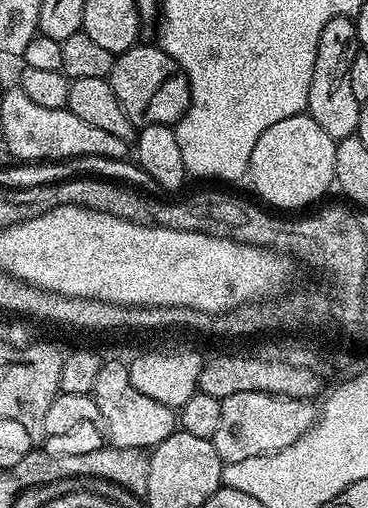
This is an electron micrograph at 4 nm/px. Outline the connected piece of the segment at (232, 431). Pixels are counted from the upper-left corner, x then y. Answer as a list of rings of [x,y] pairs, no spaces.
[[[239,391],[239,395],[221,398],[219,427],[212,443],[226,465],[243,463],[243,459],[270,457],[273,453],[291,447],[316,423],[318,406],[304,397],[291,397],[288,393]]]

